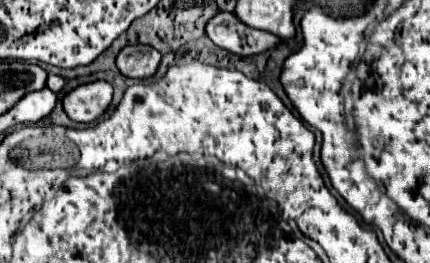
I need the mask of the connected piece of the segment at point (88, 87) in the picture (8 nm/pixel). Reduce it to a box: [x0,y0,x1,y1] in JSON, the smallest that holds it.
[64,80,112,122]

